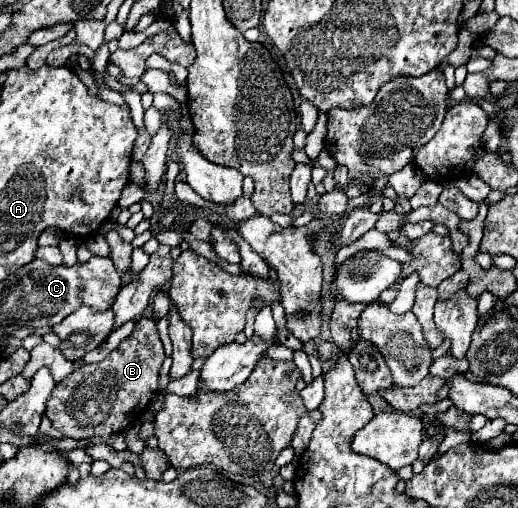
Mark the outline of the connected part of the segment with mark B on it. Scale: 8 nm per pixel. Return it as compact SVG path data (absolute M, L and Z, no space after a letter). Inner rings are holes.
M140 317L136 331L124 339L106 359L100 363L90 363L78 367L68 375L56 391L52 391L44 415L52 425L66 437L108 437L122 433L132 427L148 409L152 397L156 395L158 373L164 361L162 341L156 329L156 321L150 317Z

